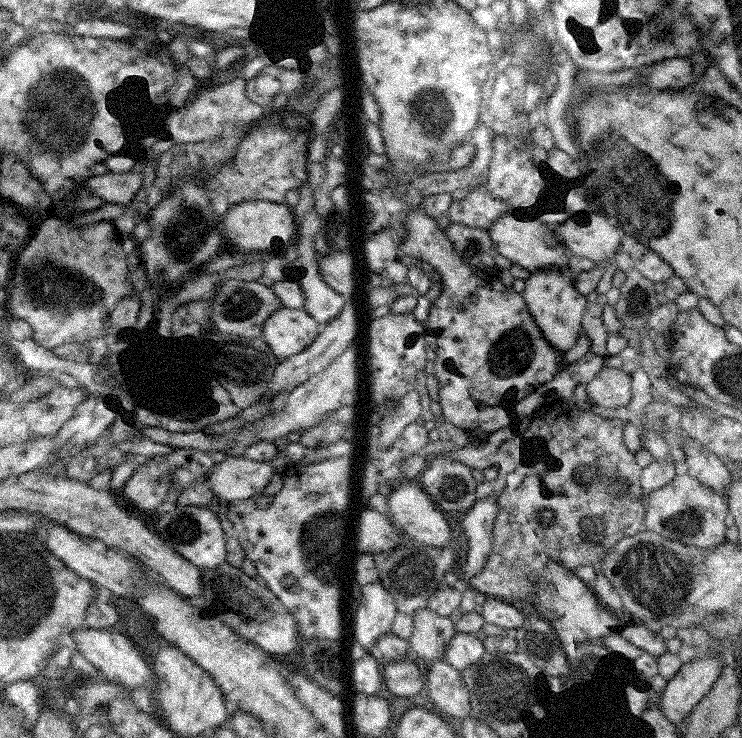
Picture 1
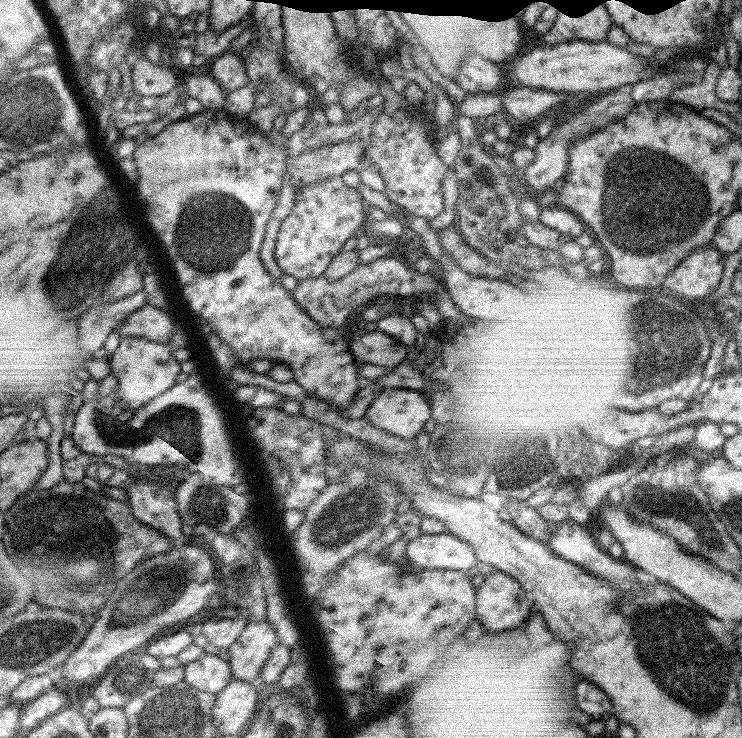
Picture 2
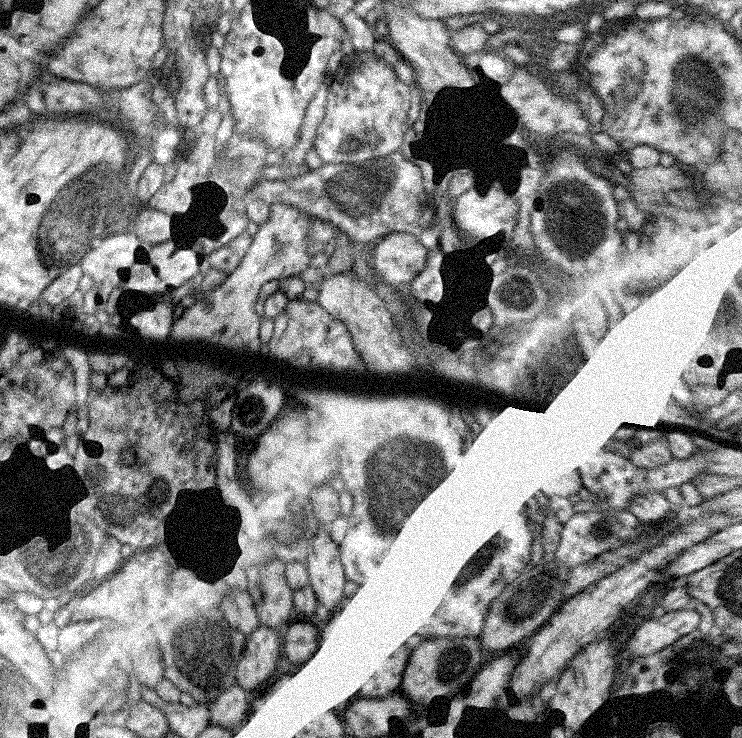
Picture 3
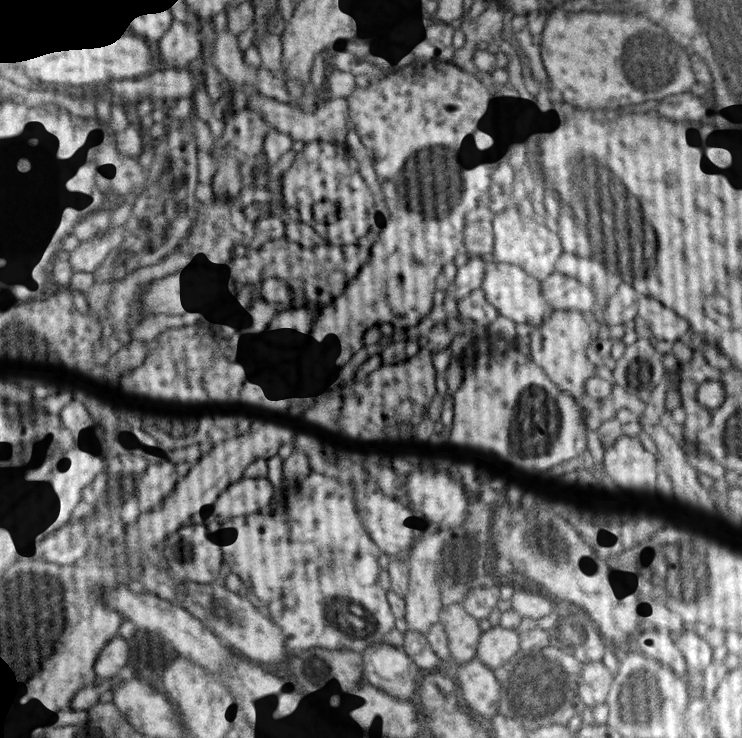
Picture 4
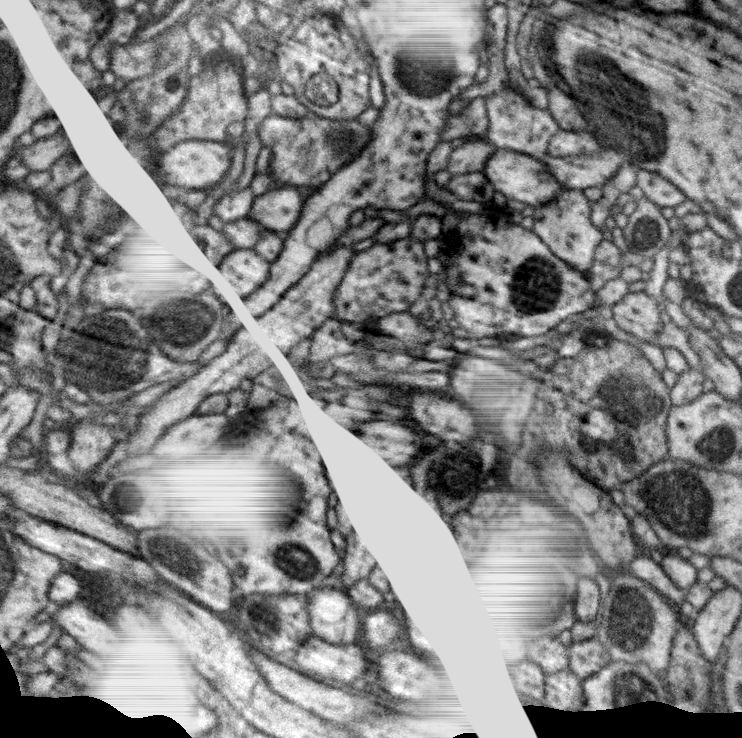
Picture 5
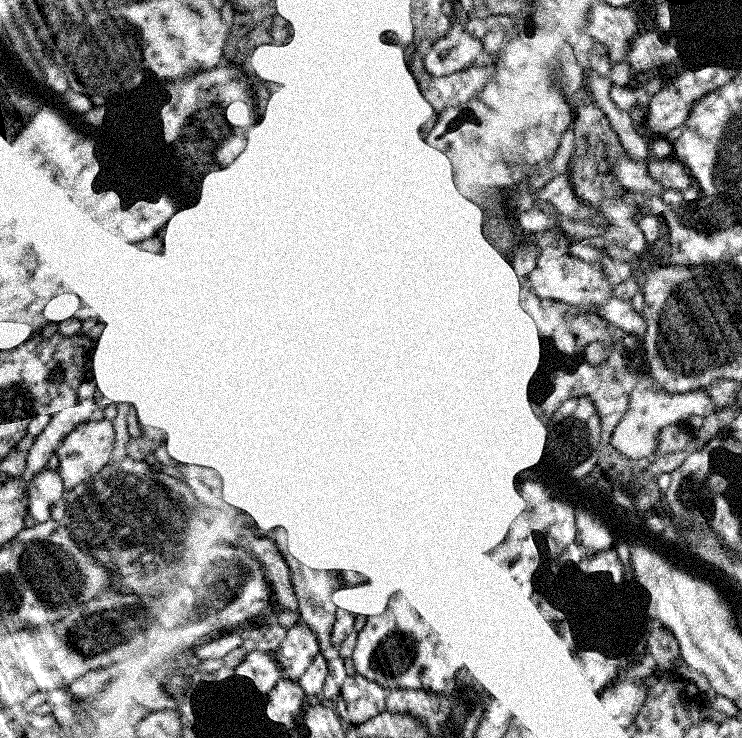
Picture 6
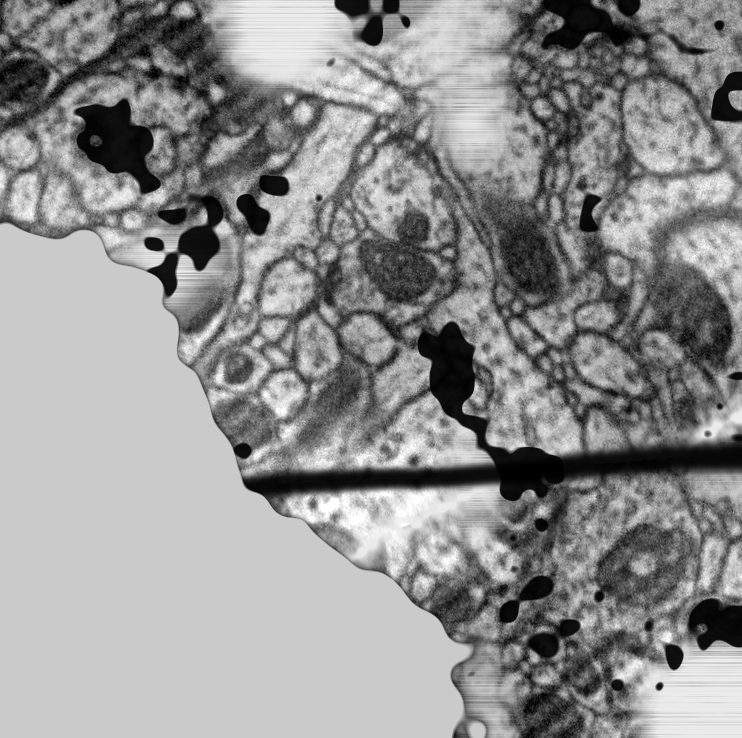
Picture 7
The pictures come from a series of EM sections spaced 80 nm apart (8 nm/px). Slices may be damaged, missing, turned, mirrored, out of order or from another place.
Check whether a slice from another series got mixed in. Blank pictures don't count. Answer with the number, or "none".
none

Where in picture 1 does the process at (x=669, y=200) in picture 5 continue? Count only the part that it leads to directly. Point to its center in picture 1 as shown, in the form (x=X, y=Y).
(x=654, y=269)

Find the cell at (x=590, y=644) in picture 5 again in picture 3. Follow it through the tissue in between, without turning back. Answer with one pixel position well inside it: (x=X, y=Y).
(x=148, y=721)

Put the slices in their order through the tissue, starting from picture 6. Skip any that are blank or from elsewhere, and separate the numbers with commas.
6, 2, 4, 5, 1, 3, 7

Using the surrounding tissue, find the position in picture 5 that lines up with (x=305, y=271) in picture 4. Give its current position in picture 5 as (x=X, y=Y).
(x=295, y=150)

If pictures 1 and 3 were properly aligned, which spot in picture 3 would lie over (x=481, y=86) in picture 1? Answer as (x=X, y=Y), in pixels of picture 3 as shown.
(x=224, y=89)

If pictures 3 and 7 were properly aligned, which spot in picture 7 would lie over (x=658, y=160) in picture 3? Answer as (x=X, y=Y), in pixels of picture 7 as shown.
(x=125, y=220)

